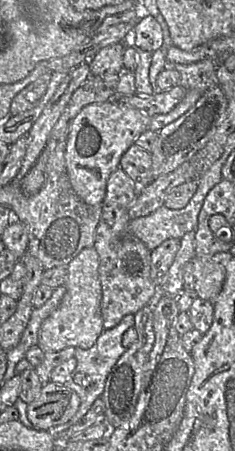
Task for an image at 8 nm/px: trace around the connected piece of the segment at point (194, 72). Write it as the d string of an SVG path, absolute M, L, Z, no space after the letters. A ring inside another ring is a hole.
M211 59L191 64L167 63L166 69L177 71L180 74L179 85L189 91L170 112L151 117L148 130L159 132L185 114L201 98L204 91L219 86L216 75L217 66Z

